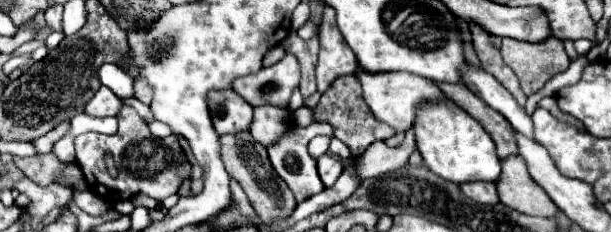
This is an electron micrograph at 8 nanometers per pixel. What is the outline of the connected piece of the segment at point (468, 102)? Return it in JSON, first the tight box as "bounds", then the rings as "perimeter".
{"bounds":[434,82,518,158],"perimeter":[[[434,82],[452,102],[456,102],[462,110],[466,110],[472,118],[476,118],[482,128],[492,136],[494,144],[496,144],[496,154],[498,158],[506,158],[510,154],[518,154],[518,148],[514,148],[514,130],[512,126],[506,122],[506,118],[496,112],[494,108],[490,108],[488,104],[484,104],[484,100],[480,100],[478,96],[474,96],[464,84],[450,84],[450,82]]]}

